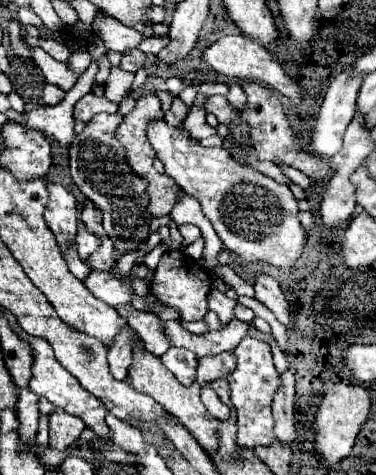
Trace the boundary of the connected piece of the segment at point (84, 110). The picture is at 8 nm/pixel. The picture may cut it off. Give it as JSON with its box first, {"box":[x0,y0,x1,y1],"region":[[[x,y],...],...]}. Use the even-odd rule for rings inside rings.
{"box":[74,92,118,122],"region":[[[88,92],[86,96],[82,96],[82,100],[78,100],[74,104],[74,118],[82,120],[82,122],[88,122],[94,114],[100,114],[100,112],[110,112],[112,114],[116,110],[118,110],[118,106],[114,102],[110,102],[108,98]]]}

